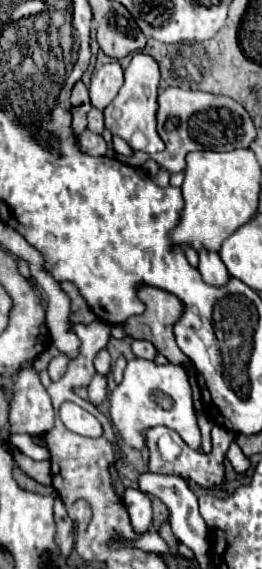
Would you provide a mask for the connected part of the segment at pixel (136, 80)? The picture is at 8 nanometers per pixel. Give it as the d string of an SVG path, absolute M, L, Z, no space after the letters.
M135 52L127 70L125 70L125 82L117 94L117 98L103 110L103 118L105 118L105 128L127 140L131 138L131 134L135 130L141 130L147 136L147 146L143 152L153 154L153 152L161 152L165 148L163 140L159 138L157 130L155 130L155 114L157 114L157 88L159 88L159 80L161 80L161 68L157 64L157 60L145 52Z

